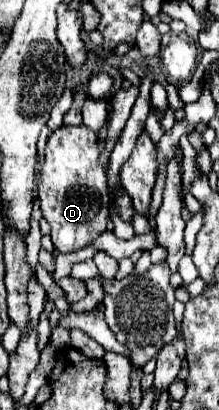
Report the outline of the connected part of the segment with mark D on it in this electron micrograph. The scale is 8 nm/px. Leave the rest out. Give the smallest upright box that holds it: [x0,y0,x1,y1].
[39,126,109,254]

